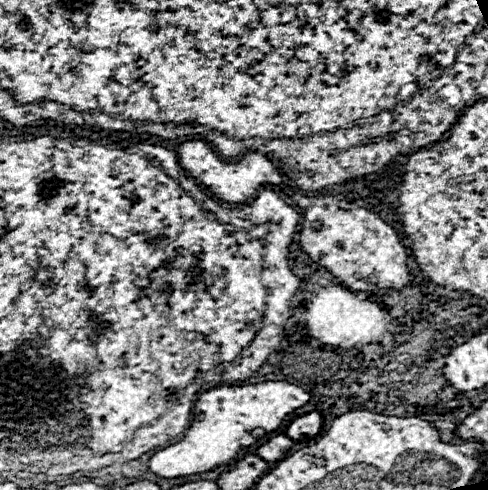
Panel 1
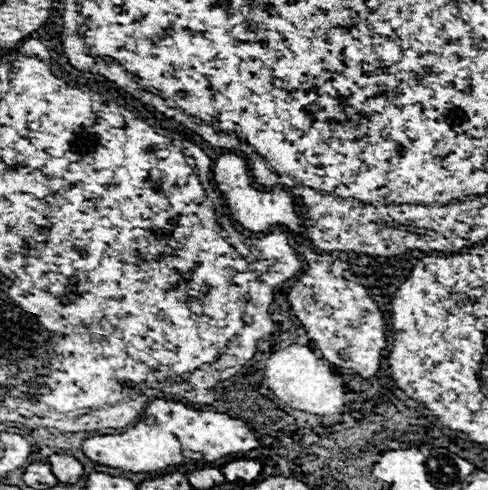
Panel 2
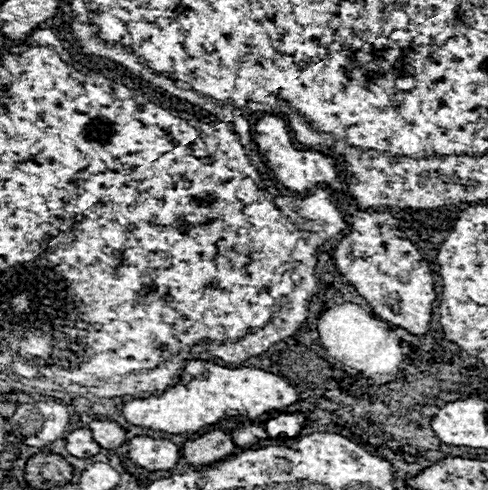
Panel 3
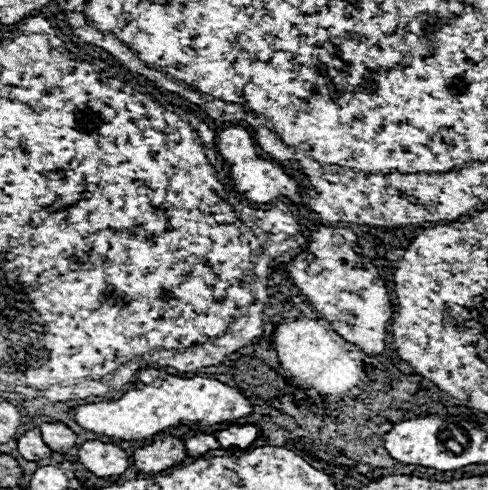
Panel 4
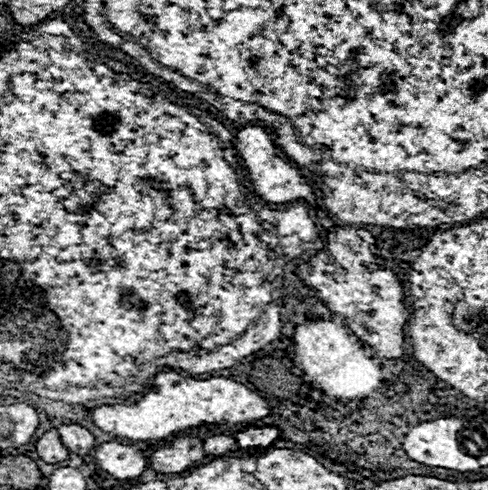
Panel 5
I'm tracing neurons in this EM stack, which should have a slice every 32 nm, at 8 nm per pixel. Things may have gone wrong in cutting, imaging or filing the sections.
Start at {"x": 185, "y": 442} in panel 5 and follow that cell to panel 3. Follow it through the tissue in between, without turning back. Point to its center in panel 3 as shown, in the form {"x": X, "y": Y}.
{"x": 217, "y": 444}

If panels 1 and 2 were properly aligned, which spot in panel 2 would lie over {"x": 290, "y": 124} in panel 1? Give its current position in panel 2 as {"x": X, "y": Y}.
{"x": 329, "y": 179}

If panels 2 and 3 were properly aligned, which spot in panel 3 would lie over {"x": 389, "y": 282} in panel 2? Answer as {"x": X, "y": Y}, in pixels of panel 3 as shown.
{"x": 436, "y": 234}

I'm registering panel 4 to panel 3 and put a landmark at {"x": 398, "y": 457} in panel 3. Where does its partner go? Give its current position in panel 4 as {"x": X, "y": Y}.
{"x": 348, "y": 473}

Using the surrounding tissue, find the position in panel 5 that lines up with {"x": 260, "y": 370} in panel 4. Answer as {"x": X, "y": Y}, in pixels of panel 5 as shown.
{"x": 278, "y": 371}

